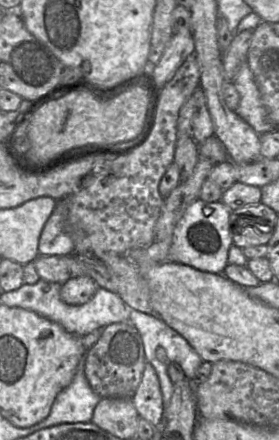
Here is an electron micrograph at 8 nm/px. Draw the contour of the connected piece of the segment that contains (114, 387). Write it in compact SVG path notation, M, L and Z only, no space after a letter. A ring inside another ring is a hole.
M113 323L101 330L98 341L85 358L84 373L88 383L101 398L131 399L142 378L146 359L141 336L131 323Z

